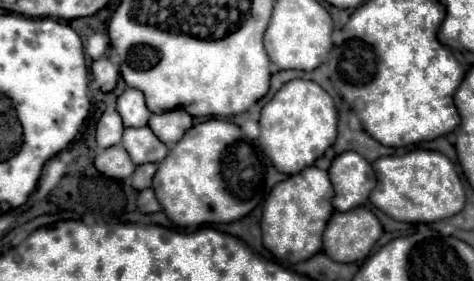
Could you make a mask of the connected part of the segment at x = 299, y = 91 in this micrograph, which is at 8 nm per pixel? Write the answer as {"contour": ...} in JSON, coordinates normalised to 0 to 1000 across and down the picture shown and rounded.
{"contour":[[[612,285],[553,384],[544,512],[586,612],[629,619],[658,591],[705,512],[709,441],[713,399],[705,356],[679,306],[654,285]]]}

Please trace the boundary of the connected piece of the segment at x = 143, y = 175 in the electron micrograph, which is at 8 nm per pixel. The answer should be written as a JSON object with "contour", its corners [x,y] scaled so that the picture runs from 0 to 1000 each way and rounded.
{"contour":[[[304,584],[304,591],[291,591],[278,619],[278,662],[287,676],[304,676],[304,669],[316,669],[321,662],[321,633],[329,619],[329,584]]]}

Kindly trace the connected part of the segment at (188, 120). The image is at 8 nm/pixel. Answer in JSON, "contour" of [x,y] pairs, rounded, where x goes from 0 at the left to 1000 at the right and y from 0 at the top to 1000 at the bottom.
{"contour":[[[359,391],[346,406],[321,406],[312,448],[321,470],[354,520],[363,527],[380,491],[392,477],[392,463],[409,441],[405,413],[388,391]]]}

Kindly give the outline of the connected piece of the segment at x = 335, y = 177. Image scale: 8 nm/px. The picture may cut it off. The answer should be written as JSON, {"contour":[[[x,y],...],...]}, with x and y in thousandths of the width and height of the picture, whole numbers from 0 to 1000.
{"contour":[[[751,541],[713,548],[700,569],[692,619],[709,683],[700,726],[713,754],[734,754],[751,733],[764,733],[793,662],[785,591]]]}

